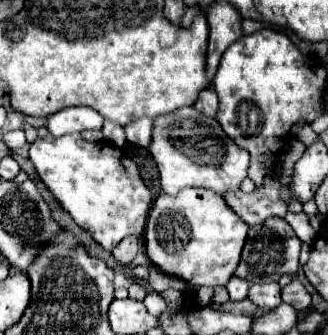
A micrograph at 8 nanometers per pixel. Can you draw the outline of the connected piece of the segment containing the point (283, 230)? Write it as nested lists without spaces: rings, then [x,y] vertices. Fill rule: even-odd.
[[[267,219],[261,225],[253,225],[249,229],[243,253],[241,253],[241,261],[237,265],[235,277],[245,279],[247,283],[271,283],[271,281],[279,281],[281,275],[297,275],[299,269],[299,251],[301,251],[301,241],[295,235],[295,231],[291,229],[291,225],[285,219]]]

